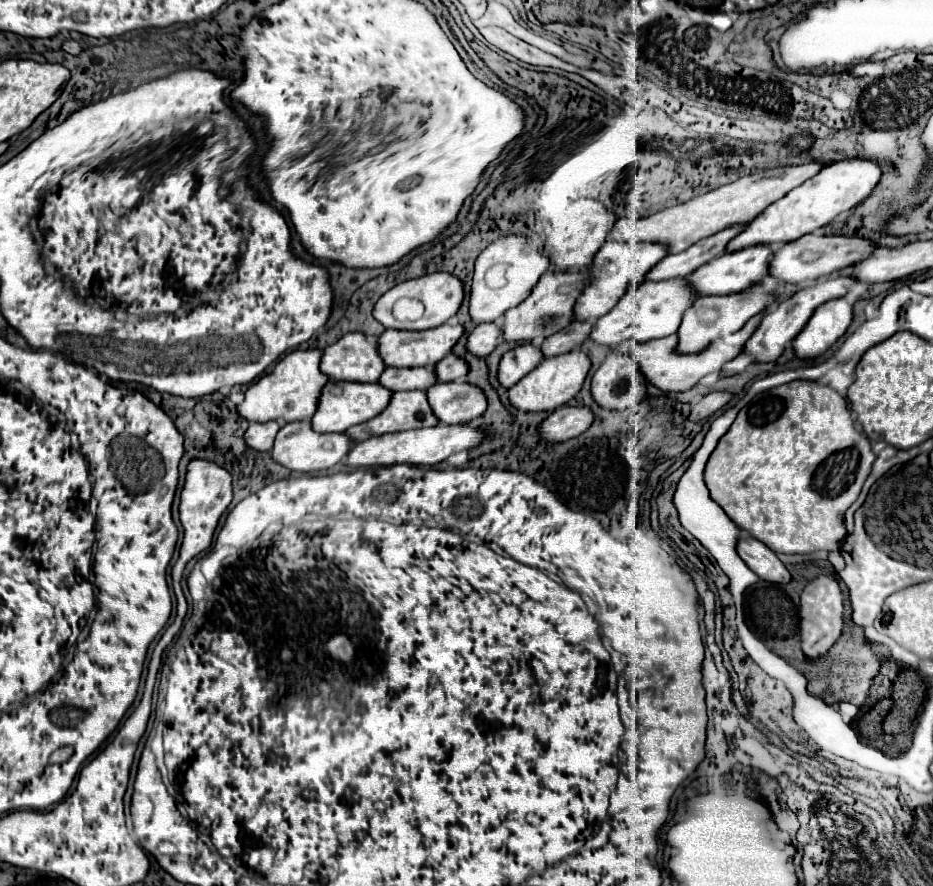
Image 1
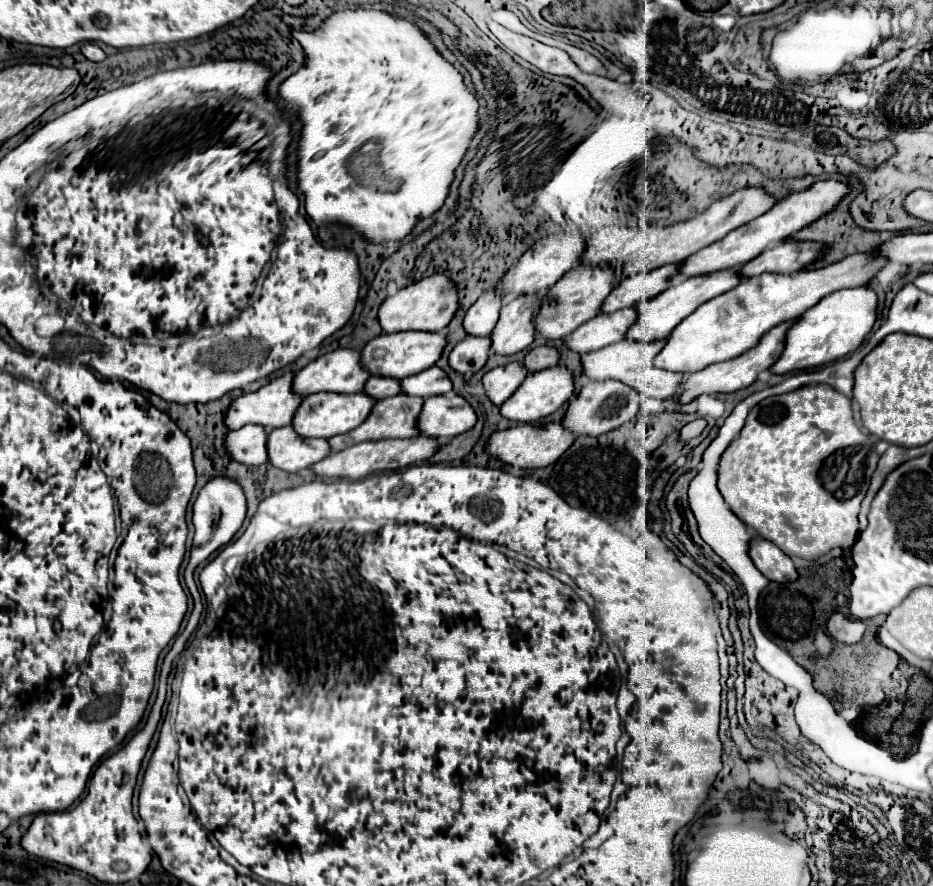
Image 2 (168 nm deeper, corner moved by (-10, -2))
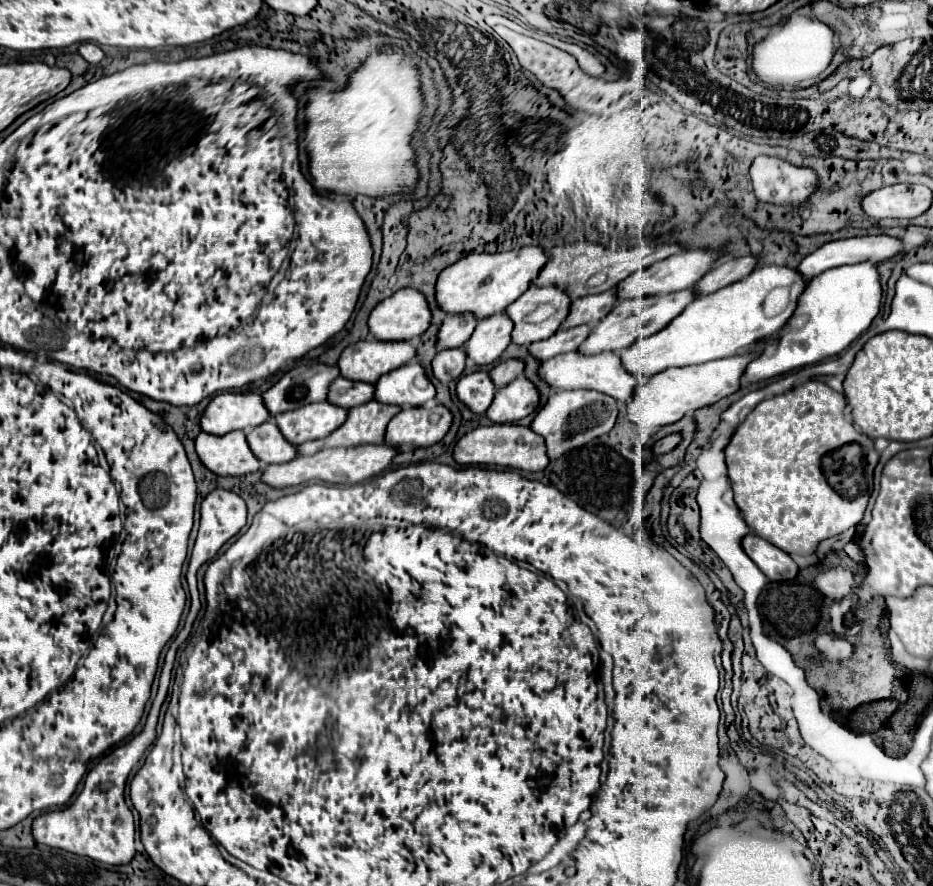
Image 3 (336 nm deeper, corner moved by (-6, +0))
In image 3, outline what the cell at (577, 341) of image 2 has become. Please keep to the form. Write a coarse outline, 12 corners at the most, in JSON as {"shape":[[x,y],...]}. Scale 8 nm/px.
{"shape":[[589,326],[557,332],[527,350],[539,362],[577,350]]}

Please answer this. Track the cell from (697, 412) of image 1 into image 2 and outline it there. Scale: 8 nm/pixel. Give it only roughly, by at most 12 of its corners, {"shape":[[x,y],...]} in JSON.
{"shape":[[695,418],[683,426],[683,440],[695,438],[703,432],[705,420]]}

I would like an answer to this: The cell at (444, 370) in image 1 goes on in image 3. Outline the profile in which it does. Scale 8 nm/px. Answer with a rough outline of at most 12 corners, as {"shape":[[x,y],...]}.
{"shape":[[417,362],[375,382],[373,400],[415,408],[435,398]]}

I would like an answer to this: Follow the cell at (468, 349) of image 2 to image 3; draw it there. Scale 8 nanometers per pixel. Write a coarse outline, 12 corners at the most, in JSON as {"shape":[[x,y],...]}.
{"shape":[[463,348],[441,350],[433,376],[449,384],[465,368]]}

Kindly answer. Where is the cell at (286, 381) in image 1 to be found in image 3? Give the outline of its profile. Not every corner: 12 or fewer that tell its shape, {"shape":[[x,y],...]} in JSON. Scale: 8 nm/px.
{"shape":[[217,394],[201,430],[223,436],[269,418],[259,394]]}

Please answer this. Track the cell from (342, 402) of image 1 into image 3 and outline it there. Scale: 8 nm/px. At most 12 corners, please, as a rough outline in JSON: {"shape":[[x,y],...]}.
{"shape":[[329,402],[277,414],[285,440],[299,446],[325,438],[347,410]]}

